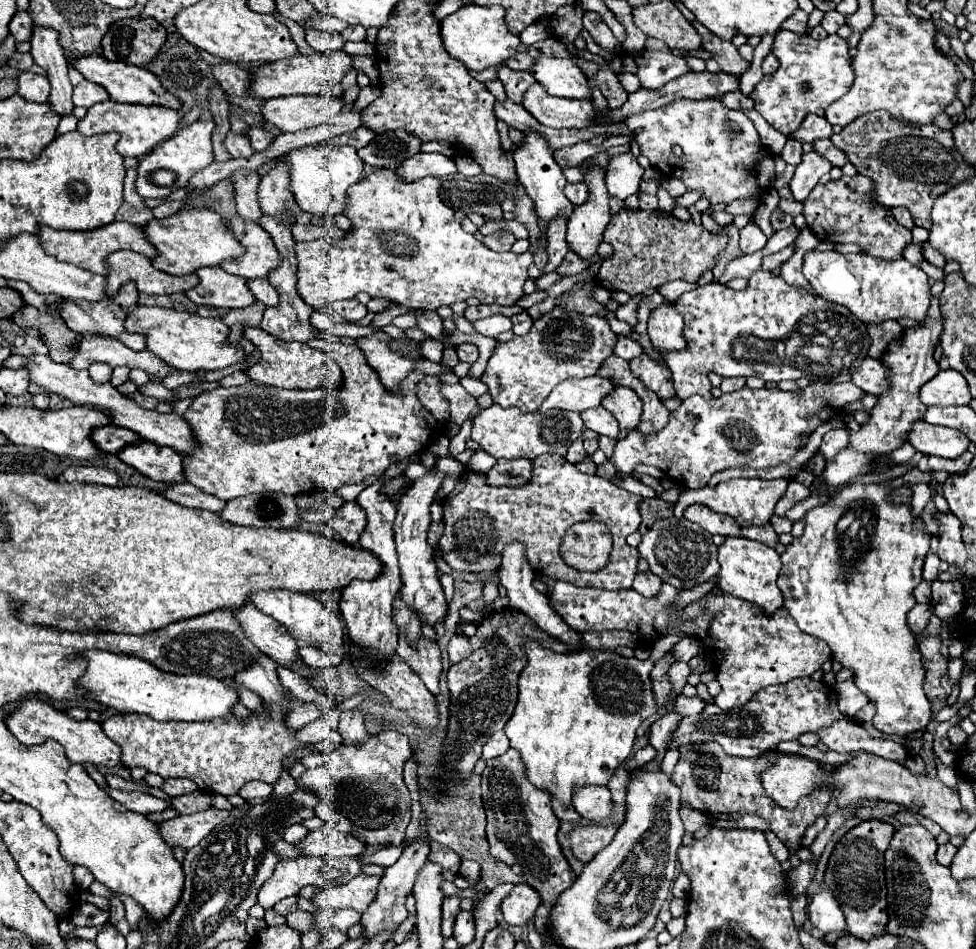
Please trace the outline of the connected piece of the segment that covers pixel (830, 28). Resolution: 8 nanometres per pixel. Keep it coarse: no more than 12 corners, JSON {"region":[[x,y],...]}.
{"region":[[830,11],[822,19],[826,33],[836,33],[846,17],[838,11]]}

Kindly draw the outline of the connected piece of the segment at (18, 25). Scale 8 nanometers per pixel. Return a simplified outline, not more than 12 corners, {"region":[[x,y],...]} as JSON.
{"region":[[18,11],[10,21],[12,37],[30,41],[32,19],[26,11]]}

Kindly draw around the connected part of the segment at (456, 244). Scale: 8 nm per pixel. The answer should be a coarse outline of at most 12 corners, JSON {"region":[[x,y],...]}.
{"region":[[378,169],[346,239],[296,243],[310,307],[522,299],[532,251],[462,231],[440,181]]}

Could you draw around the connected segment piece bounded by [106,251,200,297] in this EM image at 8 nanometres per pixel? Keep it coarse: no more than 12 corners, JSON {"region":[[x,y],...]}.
{"region":[[140,253],[108,257],[106,295],[134,281],[138,291],[172,295],[194,289],[196,275],[174,277]]}

